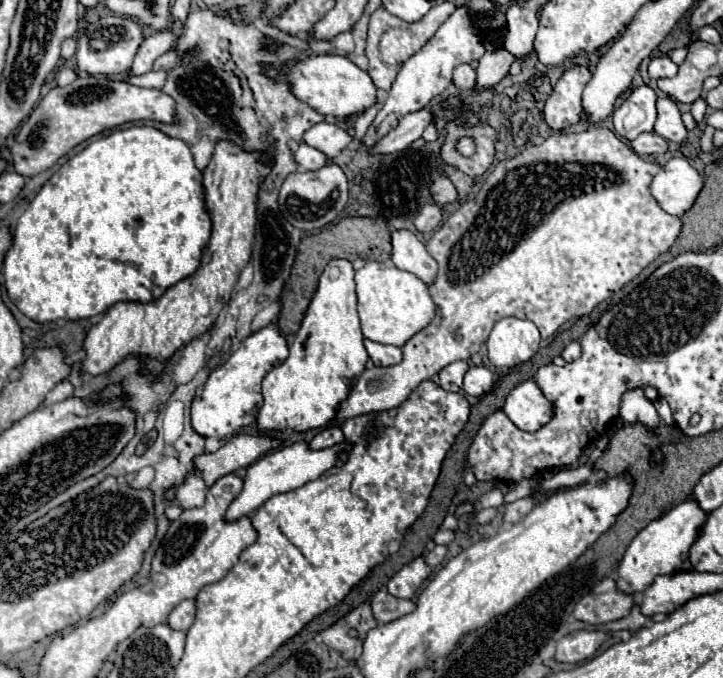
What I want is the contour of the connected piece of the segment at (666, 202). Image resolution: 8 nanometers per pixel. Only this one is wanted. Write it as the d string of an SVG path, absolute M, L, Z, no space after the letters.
M671 158L653 178L651 194L673 216L683 216L703 188L703 176L687 158Z

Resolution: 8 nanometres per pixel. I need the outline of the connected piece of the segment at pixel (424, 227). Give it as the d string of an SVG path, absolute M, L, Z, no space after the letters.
M427 204L423 206L423 210L419 212L419 216L415 218L415 224L419 226L421 232L429 232L429 230L435 230L441 222L441 206L433 206L433 204Z

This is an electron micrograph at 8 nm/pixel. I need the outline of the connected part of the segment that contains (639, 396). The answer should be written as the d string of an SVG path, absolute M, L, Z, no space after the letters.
M629 390L623 396L619 416L629 424L639 422L639 424L643 424L643 426L647 426L651 430L659 428L659 424L661 424L661 418L659 418L653 402L645 398L643 390Z

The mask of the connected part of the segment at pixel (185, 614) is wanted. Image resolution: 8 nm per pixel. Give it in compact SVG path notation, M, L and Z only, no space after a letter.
M183 600L171 614L169 614L169 626L175 628L175 630L189 630L189 626L193 624L195 620L195 612L197 612L197 606L195 606L195 600Z

